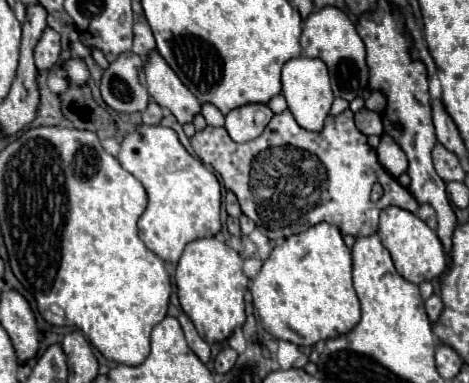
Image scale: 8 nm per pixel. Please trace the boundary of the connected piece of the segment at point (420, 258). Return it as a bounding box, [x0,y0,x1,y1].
[378,206,446,284]

